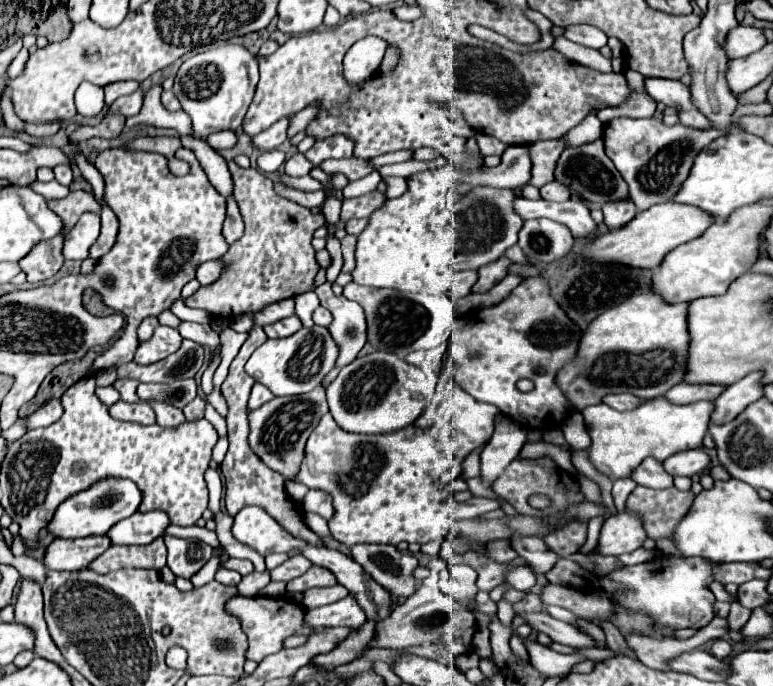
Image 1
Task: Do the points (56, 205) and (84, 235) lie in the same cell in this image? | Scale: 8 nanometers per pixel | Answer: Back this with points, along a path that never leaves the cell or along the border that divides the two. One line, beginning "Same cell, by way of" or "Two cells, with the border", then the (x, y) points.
Two cells, with the border (65, 231), (73, 228), (80, 219), (80, 216), (86, 212), (101, 216)

